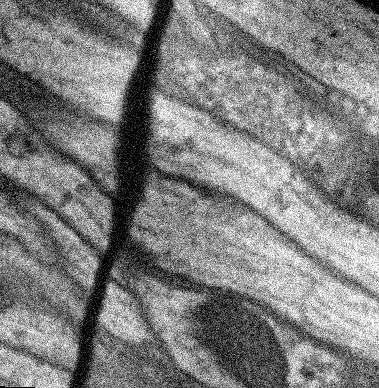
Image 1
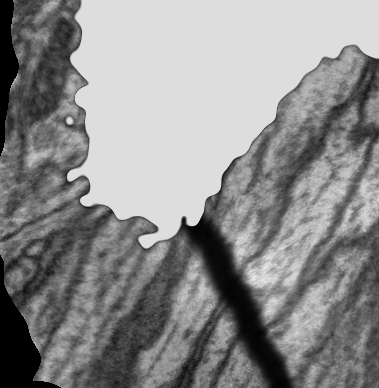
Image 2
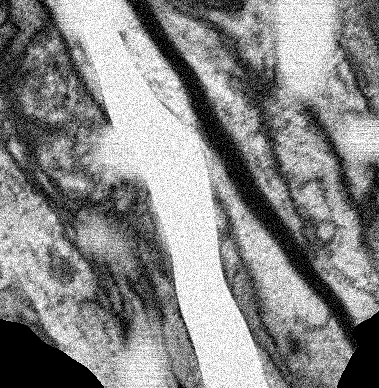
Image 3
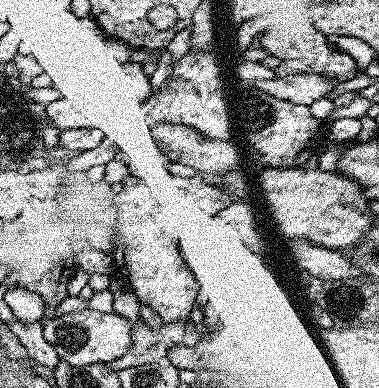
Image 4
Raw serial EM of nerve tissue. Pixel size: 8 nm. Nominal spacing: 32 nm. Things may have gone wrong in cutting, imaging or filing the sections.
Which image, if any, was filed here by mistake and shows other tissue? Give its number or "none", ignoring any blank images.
4

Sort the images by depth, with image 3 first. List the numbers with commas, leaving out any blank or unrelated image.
3, 1, 2

